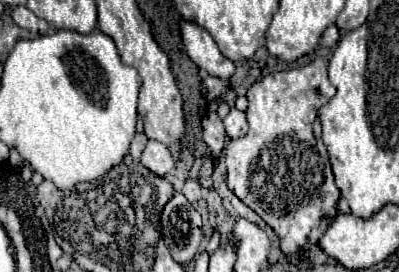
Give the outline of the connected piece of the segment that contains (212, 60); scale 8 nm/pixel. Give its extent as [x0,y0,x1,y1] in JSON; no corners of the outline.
[180,20,234,78]

